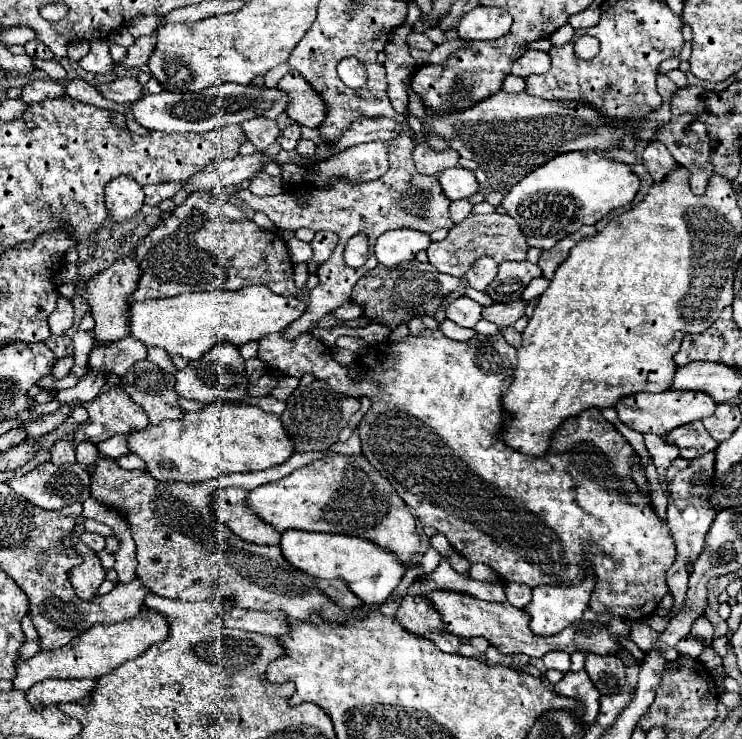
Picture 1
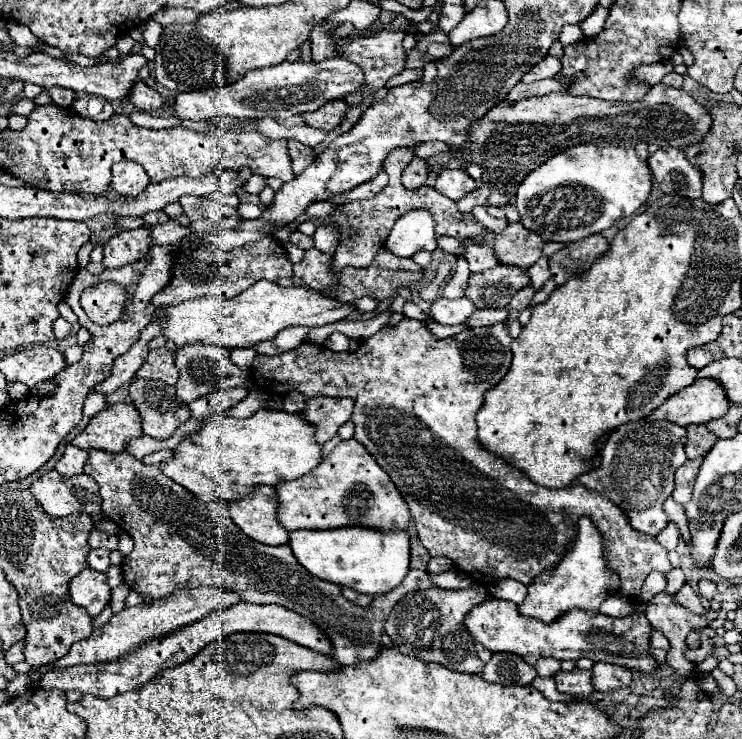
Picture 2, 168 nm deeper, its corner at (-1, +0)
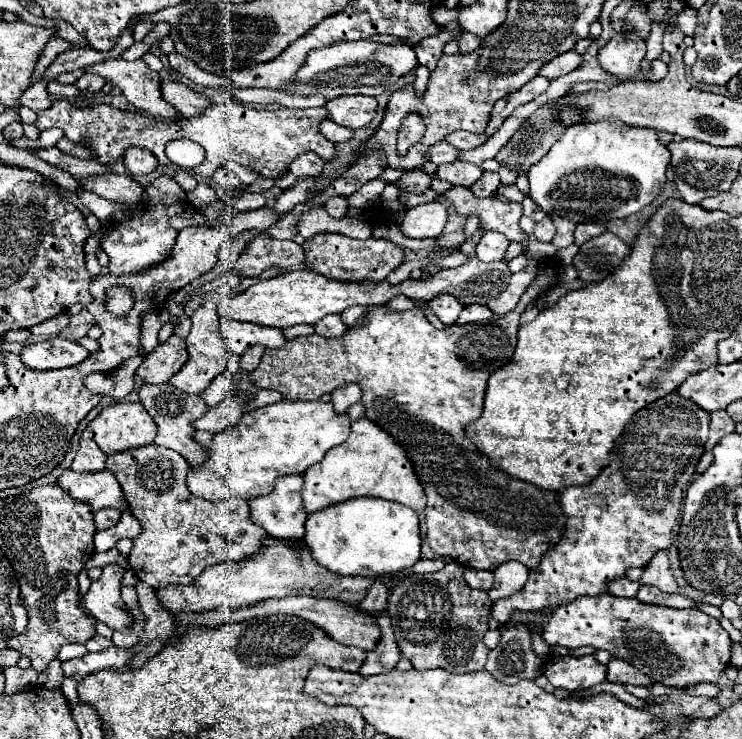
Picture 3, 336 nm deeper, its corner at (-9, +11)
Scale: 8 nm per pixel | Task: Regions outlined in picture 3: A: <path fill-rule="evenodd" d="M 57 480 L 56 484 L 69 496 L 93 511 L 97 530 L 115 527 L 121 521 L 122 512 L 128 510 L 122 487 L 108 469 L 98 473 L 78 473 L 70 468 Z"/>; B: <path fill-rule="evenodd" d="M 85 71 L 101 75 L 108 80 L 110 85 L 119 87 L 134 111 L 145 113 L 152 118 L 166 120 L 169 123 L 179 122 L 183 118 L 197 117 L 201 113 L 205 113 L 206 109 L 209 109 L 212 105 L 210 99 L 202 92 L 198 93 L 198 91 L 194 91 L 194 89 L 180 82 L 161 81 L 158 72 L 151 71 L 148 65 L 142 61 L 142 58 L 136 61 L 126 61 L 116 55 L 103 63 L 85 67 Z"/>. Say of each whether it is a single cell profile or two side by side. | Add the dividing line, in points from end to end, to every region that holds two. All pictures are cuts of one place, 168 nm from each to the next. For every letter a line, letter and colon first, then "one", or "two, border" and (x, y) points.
A: two, border (121, 512), (115, 508), (101, 508), (93, 513)
B: two, border (161, 81), (161, 96), (183, 117)

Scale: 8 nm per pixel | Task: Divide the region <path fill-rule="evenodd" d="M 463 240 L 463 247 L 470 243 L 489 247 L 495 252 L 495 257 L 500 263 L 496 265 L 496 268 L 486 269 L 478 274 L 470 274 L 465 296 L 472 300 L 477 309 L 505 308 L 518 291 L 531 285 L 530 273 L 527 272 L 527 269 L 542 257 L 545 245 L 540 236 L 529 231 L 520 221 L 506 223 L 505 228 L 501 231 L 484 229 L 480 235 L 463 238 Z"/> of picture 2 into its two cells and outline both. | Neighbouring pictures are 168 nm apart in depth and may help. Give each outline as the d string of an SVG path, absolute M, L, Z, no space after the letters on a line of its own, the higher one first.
M519 222L506 223L501 231L484 229L480 235L463 238L464 244L489 247L503 265L516 265L528 269L542 257L544 241Z
M499 264L478 274L471 273L465 296L477 309L505 308L509 300L528 285L531 280L527 269Z

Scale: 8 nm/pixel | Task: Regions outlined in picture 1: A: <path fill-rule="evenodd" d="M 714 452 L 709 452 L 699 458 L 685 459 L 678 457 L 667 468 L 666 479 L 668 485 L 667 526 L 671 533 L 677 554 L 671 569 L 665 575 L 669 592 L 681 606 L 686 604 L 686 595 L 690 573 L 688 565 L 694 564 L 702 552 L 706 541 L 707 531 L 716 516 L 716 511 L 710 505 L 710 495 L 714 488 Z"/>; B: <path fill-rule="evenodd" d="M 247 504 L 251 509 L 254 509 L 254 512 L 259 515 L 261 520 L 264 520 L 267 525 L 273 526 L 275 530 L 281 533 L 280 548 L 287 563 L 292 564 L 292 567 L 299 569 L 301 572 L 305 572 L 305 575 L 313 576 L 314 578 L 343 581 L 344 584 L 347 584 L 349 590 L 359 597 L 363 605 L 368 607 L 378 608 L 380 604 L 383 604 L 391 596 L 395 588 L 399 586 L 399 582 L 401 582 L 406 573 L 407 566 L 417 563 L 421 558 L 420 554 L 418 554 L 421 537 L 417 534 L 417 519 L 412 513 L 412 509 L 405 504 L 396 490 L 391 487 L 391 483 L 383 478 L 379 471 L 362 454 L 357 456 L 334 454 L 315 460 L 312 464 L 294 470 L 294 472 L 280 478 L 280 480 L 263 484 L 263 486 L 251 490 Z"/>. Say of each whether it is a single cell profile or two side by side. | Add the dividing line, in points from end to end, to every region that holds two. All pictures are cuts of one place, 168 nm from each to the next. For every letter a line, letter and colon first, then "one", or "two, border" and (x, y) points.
A: one
B: two, border (282, 533), (285, 529), (293, 528), (356, 535), (369, 539), (391, 551), (406, 566)

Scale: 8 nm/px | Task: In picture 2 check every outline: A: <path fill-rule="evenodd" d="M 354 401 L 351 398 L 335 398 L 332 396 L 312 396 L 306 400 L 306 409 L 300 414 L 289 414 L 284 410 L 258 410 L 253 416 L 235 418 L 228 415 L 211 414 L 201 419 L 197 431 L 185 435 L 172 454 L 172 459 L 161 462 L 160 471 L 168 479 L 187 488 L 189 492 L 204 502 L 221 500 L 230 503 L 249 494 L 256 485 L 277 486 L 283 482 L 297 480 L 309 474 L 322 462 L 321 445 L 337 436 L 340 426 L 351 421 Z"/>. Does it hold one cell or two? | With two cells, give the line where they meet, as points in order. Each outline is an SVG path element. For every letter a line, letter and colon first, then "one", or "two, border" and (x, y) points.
A: two, border (301, 414), (314, 430), (313, 438), (321, 444)

